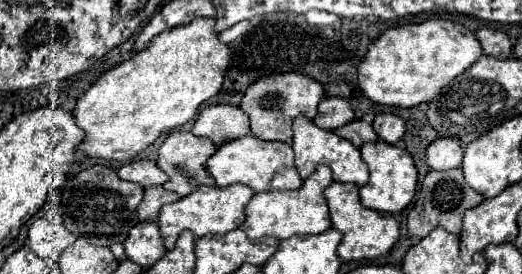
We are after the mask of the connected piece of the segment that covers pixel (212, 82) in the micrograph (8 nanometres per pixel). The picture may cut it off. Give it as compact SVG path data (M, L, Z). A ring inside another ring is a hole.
M196 19L188 25L160 33L156 39L152 39L152 43L148 43L146 49L100 75L98 81L78 97L72 115L78 127L86 133L86 139L78 145L78 151L88 157L108 161L128 161L136 157L148 145L152 145L160 133L188 123L196 115L198 107L220 91L228 63L230 49L218 41L218 35L214 33L214 19Z

